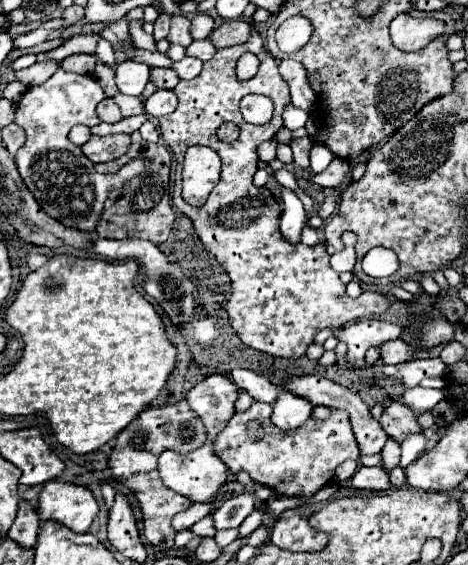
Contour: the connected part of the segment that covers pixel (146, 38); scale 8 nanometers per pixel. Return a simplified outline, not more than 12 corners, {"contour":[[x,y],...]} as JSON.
{"contour":[[141,20],[129,31],[137,48],[157,51],[153,36],[143,31]]}

